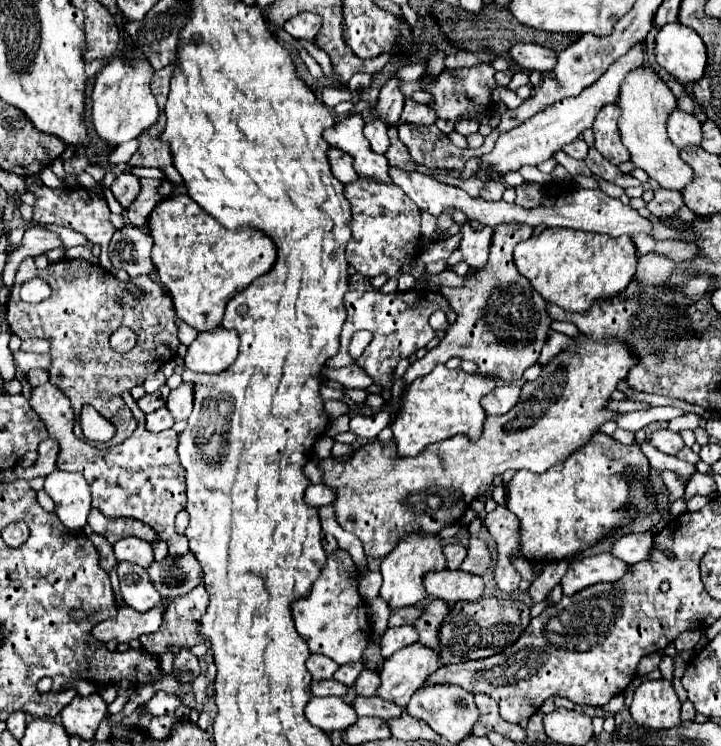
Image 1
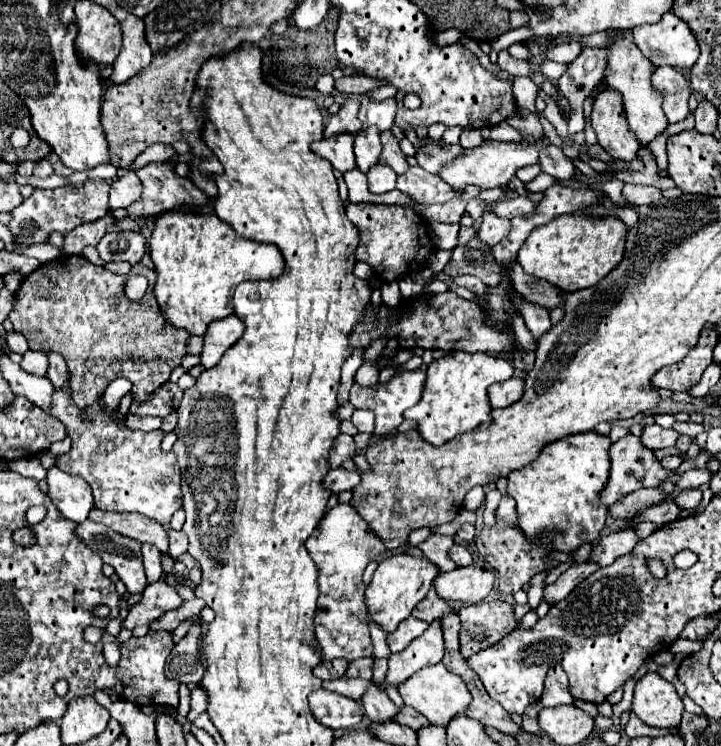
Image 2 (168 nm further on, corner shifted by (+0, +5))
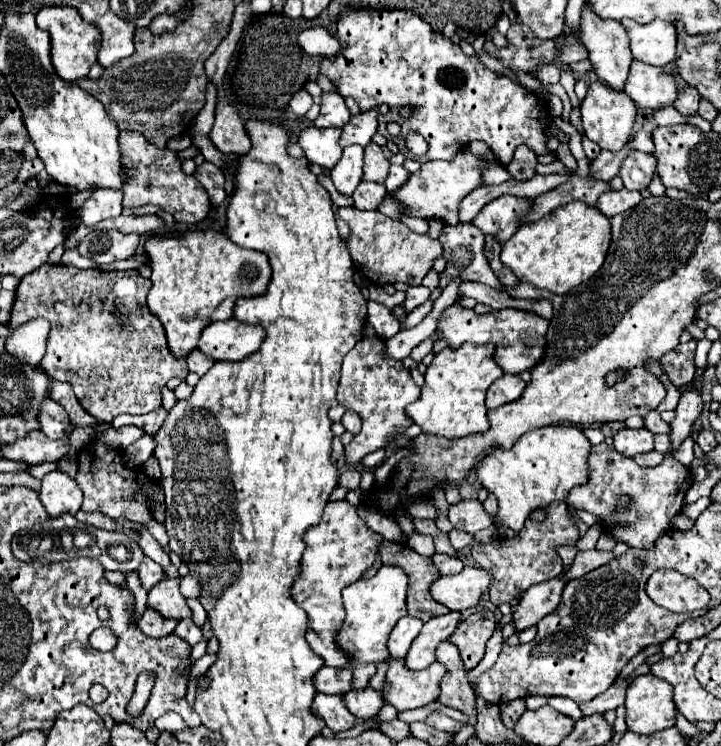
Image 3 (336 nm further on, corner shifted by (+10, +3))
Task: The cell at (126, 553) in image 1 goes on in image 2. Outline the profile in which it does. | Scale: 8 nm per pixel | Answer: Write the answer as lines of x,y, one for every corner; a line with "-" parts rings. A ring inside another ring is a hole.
141,543
141,553
143,553
143,565
147,573
147,581
155,583
161,577
161,559
159,559
159,549
151,543

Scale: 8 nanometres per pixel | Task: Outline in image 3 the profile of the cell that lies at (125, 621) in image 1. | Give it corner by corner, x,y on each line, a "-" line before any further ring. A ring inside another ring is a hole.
163,579
149,591
149,607
165,615
167,619
185,619
191,617
191,609
185,597
179,591
179,579

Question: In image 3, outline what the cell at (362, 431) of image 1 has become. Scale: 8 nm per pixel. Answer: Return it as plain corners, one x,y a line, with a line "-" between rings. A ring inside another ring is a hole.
347,411
341,423
343,423
343,425
345,425
345,429
347,429
347,431
351,431
353,435
361,431
361,417
359,417
355,411

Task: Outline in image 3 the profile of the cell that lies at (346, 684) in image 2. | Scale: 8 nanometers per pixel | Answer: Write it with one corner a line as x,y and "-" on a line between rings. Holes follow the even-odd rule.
365,687
361,691
349,691
349,695
345,695
343,701
347,703
349,711
357,719
363,719
363,721
373,719
375,725
379,727
377,715
379,715
379,711
383,707
383,693
381,691
375,691
371,687

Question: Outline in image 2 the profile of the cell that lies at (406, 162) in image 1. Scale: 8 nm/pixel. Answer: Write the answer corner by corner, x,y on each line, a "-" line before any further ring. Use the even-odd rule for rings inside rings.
383,131
383,133
381,133
381,143
383,143
383,153
381,153
379,163
389,165
397,175
405,173
405,171
409,169
409,165
407,165
405,153
403,153
401,147
399,147
397,137
395,137
391,131

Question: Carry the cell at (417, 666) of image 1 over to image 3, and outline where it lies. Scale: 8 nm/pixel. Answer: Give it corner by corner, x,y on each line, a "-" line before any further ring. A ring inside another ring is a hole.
447,613
441,617
429,619
417,639
413,641
413,647
409,649
407,665
411,669
425,669
435,661
435,649
443,639
449,639
453,631
457,629
461,621
461,613

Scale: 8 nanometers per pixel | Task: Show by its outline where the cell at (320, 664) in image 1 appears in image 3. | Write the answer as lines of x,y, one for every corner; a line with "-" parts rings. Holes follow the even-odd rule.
323,667
315,675
315,687
327,695
345,695
353,689
351,679
353,671
349,667

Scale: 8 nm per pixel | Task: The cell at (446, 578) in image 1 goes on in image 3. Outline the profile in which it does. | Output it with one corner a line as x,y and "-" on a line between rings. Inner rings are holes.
465,567
459,575
439,577
431,587
431,595
451,611
465,611
479,603
489,583
491,575
485,569

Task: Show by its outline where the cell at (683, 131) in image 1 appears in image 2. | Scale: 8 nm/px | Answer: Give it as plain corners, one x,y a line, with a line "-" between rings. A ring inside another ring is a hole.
657,67
653,71
653,85
663,95
663,111
669,123
683,121
689,115
687,99
691,95
689,81
679,69
671,67

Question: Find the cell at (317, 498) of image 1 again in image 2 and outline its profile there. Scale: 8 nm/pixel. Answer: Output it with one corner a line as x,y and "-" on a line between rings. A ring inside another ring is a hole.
331,469
323,479
323,487
329,489
331,493
349,491
357,483
359,483
359,473
357,471
347,471
347,469

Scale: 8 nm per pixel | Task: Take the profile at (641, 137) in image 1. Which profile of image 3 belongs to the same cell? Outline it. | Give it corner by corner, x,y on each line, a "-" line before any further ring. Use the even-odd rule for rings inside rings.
583,5
583,9
581,9
581,31
579,33
581,33
581,43
589,49
589,59
593,63
593,71
599,77
599,81
613,87
615,91
623,91
633,55
629,49
629,37
625,33
625,29
621,27
621,23
613,21
613,19
601,19
587,5

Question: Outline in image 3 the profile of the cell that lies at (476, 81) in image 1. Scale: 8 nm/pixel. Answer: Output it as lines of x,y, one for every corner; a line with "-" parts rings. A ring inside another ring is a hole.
357,11
357,15
345,15
345,19
339,19
337,39
339,39
341,47
339,47
339,51
337,51
335,57
327,57
327,59
321,61
321,73
331,79
331,83
337,87
337,93
339,93
341,97
353,97
353,99
359,103
361,111
369,111
369,109
375,109
375,107
379,107
379,105
387,105
387,107
389,107
389,113
379,117
379,127
377,127
377,131
379,131
383,137
387,137
387,141
397,143
399,151
401,151
407,159
415,159
415,161
419,161
419,163
425,163
425,161
431,161
431,159
453,159
459,151
467,149
471,141
483,141
483,143
493,151
493,155
497,157
497,161
499,161
503,167
507,167
507,165
511,163
513,151
515,151
519,145
527,145
535,155
551,153
551,151
547,149
547,139
549,139
549,137
545,135
545,131
549,129
549,107
547,107
547,103
545,103
541,97
537,97
533,91
529,91
529,89
525,89
523,85
515,83
513,79
509,79
509,77
505,77
505,75
499,75
499,73
491,71
491,69
487,69
487,67
479,61
477,55
473,55
473,57
465,55
465,53
461,51
461,47
459,47
457,43
453,43
451,39
445,39
445,37
441,39
439,33
435,33
433,29
429,29
429,23
417,19
417,15
413,15
411,11
-
401,105
413,105
413,107
417,107
417,111
413,113
411,119
403,121
403,119
399,117
399,107
401,107
-
391,121
395,121
395,123
401,125
401,135
399,135
399,137
393,137
393,135
387,133
387,123
391,123
-
411,131
421,133
421,135
429,141
429,151
427,151
425,155
421,155
421,157
413,155
413,153
405,147
405,135
411,133

